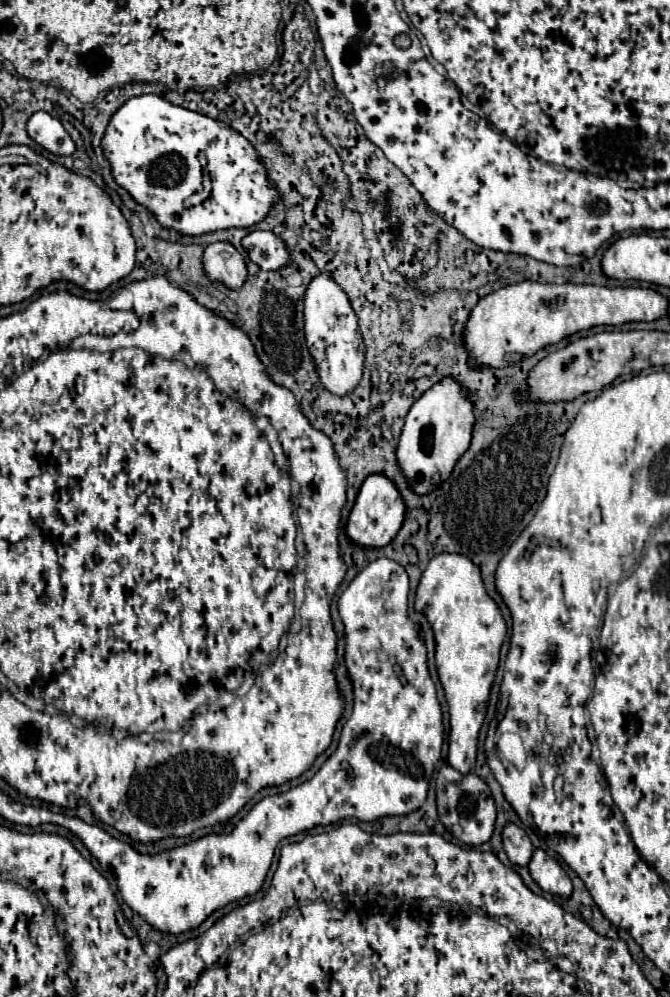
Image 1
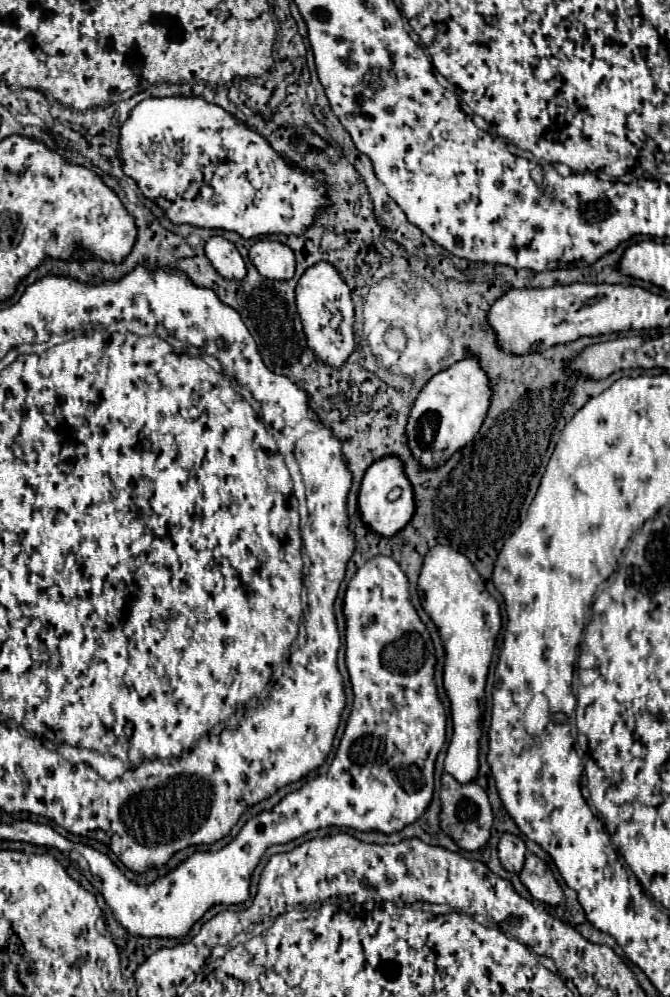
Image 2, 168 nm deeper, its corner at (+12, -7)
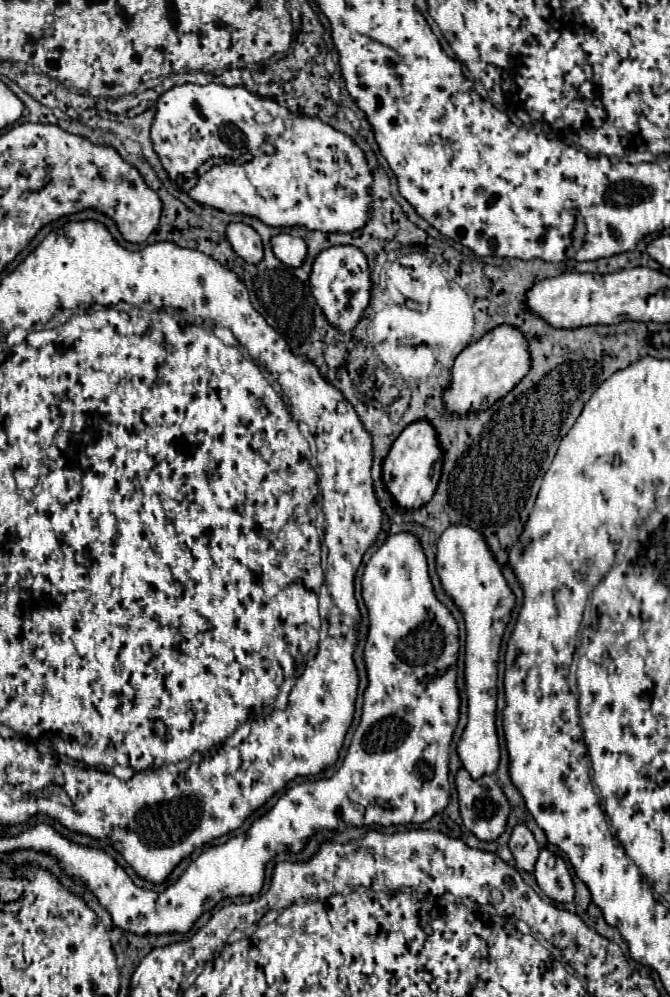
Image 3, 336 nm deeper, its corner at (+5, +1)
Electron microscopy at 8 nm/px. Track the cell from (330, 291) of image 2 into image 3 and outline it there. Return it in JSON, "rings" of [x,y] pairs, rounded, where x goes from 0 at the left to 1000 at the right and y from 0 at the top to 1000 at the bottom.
{"rings":[[[496,247],[481,251],[466,265],[463,289],[487,321],[507,333],[525,333],[540,321],[552,301],[552,277],[543,253],[528,247]]]}

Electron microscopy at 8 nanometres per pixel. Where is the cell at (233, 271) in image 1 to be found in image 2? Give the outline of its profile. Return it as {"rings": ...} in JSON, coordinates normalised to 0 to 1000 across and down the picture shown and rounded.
{"rings":[[[318,237],[315,241],[309,241],[306,245],[306,255],[315,261],[315,265],[321,267],[321,271],[333,277],[333,279],[351,279],[360,281],[369,275],[369,267],[366,261],[360,259],[357,251],[351,249],[348,243],[342,243],[333,237]]]}

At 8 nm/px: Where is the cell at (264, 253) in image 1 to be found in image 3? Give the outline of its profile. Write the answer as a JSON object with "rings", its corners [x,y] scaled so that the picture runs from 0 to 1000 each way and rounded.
{"rings":[[[421,233],[421,235],[406,237],[403,247],[406,247],[409,257],[421,265],[436,267],[436,269],[451,267],[454,259],[457,259],[457,245],[454,245],[451,239],[442,239],[442,237],[433,237],[433,235],[424,235]]]}

